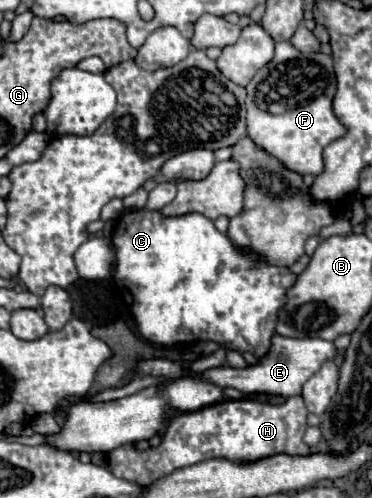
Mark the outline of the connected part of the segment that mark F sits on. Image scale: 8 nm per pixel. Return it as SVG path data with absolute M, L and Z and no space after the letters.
M279 42L273 60L247 84L247 136L265 152L271 152L291 172L321 174L323 148L345 134L331 110L337 90L333 60L327 54L303 54L289 42Z

